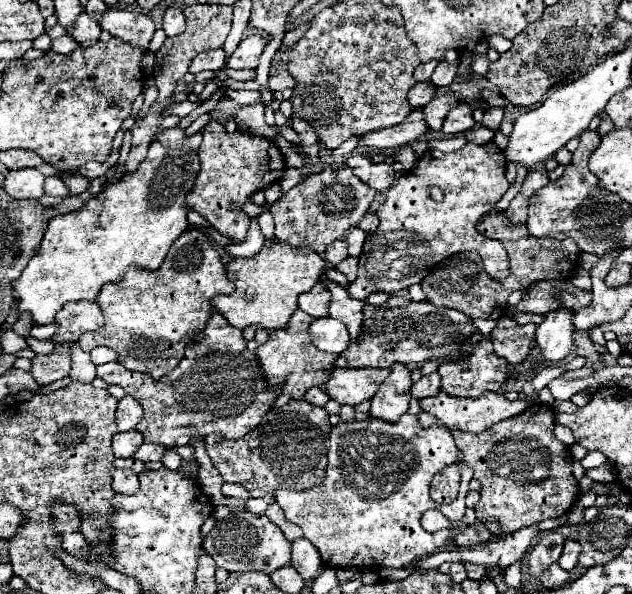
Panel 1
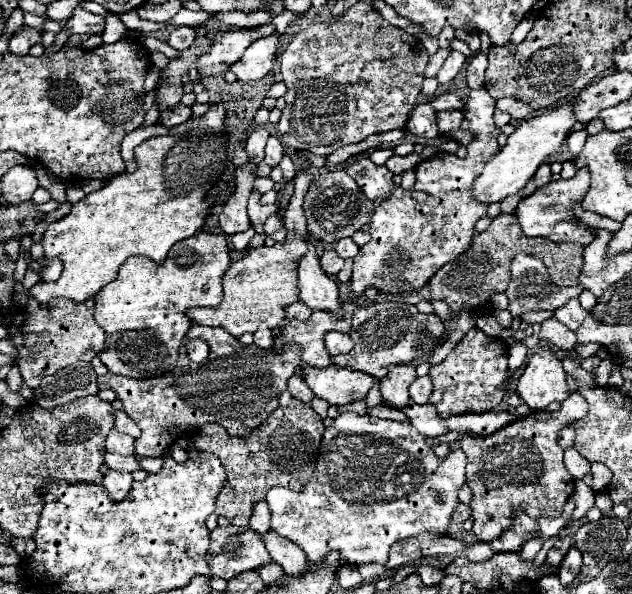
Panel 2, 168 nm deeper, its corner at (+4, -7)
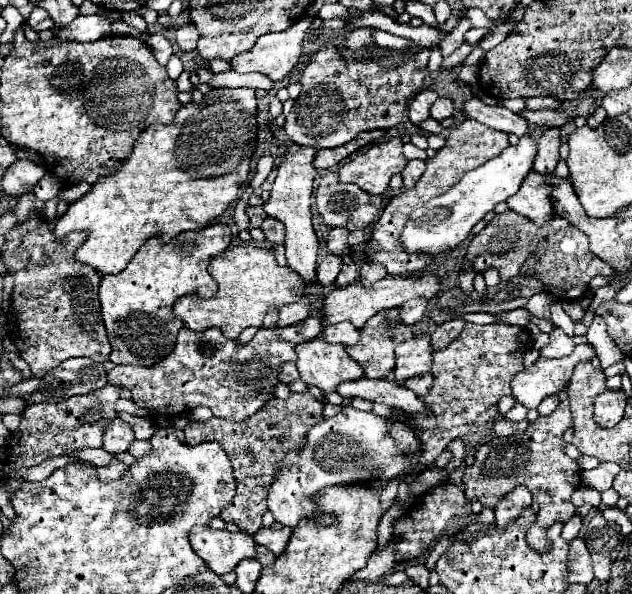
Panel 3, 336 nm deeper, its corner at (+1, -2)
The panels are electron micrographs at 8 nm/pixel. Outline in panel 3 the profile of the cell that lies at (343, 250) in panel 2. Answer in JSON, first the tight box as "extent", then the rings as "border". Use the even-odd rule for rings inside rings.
{"extent":[328,227,348,251],"border":[[[336,227],[328,233],[328,249],[330,251],[340,251],[346,249],[346,239],[348,239],[348,229],[346,227]]]}

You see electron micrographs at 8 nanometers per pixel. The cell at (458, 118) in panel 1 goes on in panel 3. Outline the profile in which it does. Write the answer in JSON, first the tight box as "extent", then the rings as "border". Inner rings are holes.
{"extent":[430,99,454,121],"border":[[[436,99],[436,103],[430,107],[430,117],[434,117],[436,121],[452,117],[452,113],[454,113],[452,99]]]}

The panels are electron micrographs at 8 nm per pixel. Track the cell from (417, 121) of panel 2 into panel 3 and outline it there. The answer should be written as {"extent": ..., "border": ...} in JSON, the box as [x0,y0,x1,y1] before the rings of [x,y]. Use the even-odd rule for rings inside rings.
{"extent":[408,89,438,125],"border":[[[430,89],[426,91],[420,91],[412,101],[410,101],[410,107],[408,107],[408,117],[414,125],[418,125],[420,121],[428,119],[430,117],[430,105],[438,99],[438,95]]]}

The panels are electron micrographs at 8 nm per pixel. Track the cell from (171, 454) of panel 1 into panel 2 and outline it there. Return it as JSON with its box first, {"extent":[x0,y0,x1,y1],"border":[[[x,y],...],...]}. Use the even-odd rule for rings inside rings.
{"extent":[139,456,163,474],"border":[[[163,456],[157,458],[139,458],[141,460],[141,468],[149,474],[157,474],[163,468]]]}

